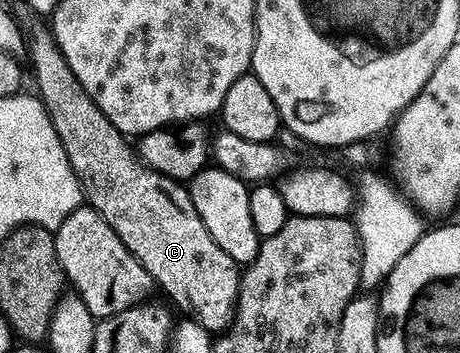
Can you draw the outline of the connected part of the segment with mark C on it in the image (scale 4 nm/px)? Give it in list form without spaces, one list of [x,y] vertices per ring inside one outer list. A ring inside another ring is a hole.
[[[37,26],[27,34],[27,59],[33,65],[33,78],[37,81],[36,93],[49,114],[51,124],[62,141],[67,160],[74,170],[76,185],[84,195],[84,201],[93,207],[107,224],[123,240],[123,244],[143,264],[143,268],[152,276],[156,289],[162,290],[174,307],[182,310],[182,315],[199,323],[204,330],[220,332],[233,321],[233,309],[237,307],[237,289],[241,283],[239,263],[231,260],[215,240],[211,240],[211,232],[207,232],[207,224],[199,220],[199,212],[195,212],[195,204],[191,200],[188,189],[178,179],[163,176],[163,172],[155,172],[147,163],[142,162],[138,151],[129,147],[130,139],[103,116],[99,104],[87,96],[83,84],[71,72],[63,52],[57,47],[52,33]]]

